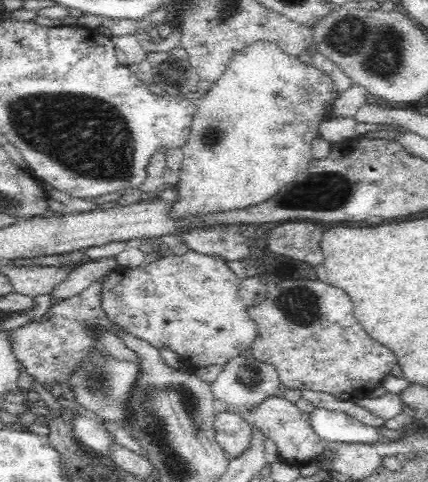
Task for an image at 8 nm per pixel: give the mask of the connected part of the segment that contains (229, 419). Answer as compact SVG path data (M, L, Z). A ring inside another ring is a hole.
M224 410L214 417L215 441L229 459L242 457L254 445L254 430L239 412Z

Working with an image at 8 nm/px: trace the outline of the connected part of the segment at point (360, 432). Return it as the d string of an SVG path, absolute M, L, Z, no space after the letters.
M315 406L306 414L308 427L322 440L327 442L378 442L377 428L364 427L350 419L347 414Z

